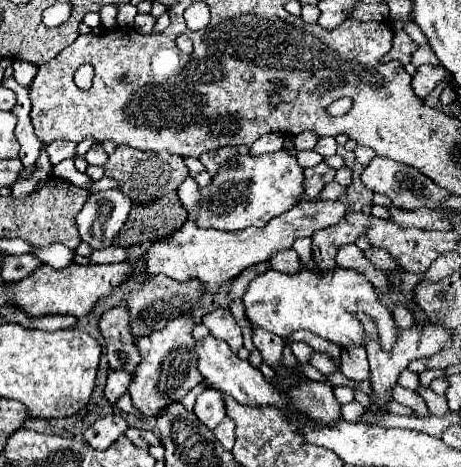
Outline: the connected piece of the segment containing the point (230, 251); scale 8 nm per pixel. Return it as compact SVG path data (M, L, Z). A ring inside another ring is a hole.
M335 199L335 201L303 201L295 209L273 217L265 227L251 227L243 233L223 233L215 229L199 229L193 221L187 221L181 229L177 229L167 239L155 241L143 255L141 261L145 263L145 273L149 275L167 275L173 281L185 283L189 279L199 279L207 293L217 293L219 287L237 277L249 265L267 261L271 253L281 249L289 249L295 239L311 237L315 231L325 229L329 225L339 223L349 211L349 203Z

